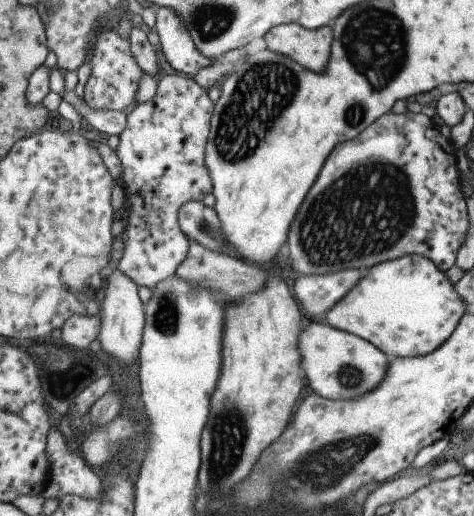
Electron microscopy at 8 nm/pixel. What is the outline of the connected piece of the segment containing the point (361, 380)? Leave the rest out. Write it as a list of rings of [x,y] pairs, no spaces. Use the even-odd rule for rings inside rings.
[[[310,323],[298,337],[298,367],[308,375],[308,385],[324,399],[352,399],[378,387],[388,357],[377,347],[356,335],[324,323]]]

